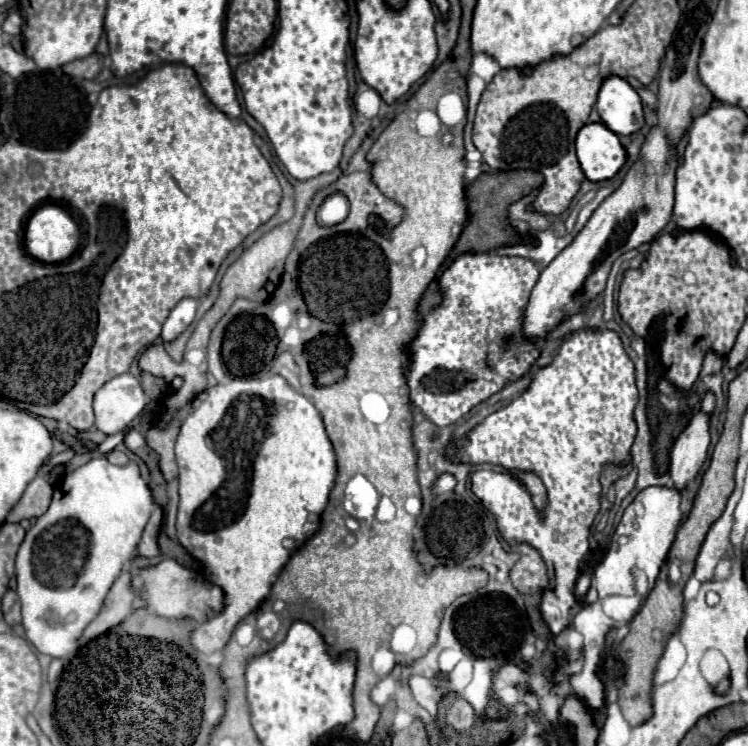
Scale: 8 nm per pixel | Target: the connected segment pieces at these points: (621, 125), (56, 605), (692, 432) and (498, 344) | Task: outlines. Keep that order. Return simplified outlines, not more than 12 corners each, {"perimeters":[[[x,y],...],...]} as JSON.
{"perimeters":[[[607,76],[595,104],[615,134],[643,126],[635,88]],[[135,462],[61,480],[15,560],[23,628],[73,654],[155,507]],[[715,396],[675,440],[669,476],[683,492],[709,450]],[[463,254],[405,346],[409,402],[455,422],[529,370],[533,260]]]}

